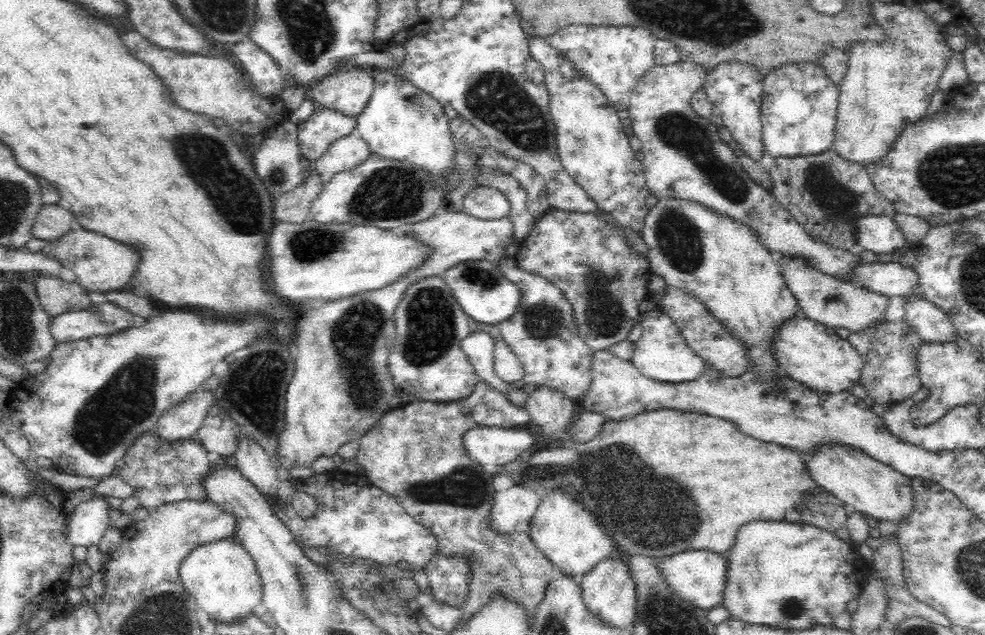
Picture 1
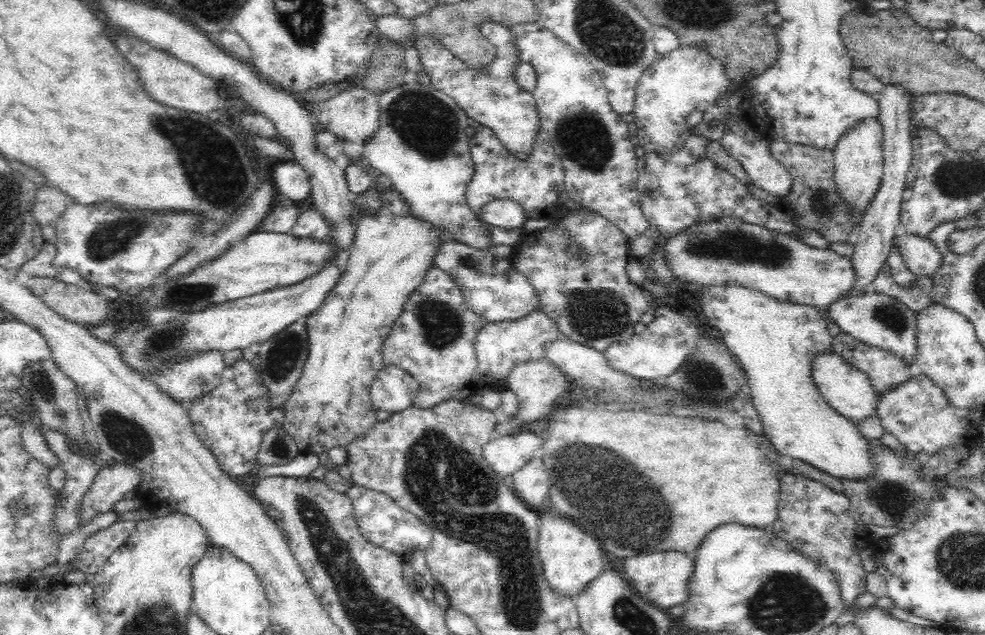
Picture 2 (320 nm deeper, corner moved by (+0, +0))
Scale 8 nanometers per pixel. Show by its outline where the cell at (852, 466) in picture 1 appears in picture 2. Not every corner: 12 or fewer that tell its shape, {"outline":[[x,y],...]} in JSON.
{"outline":[[700,292],[782,456],[872,476],[868,440],[812,378],[826,315]]}

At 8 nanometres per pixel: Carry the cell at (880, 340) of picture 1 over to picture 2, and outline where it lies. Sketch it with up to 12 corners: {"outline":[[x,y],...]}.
{"outline":[[842,331],[832,352],[878,396],[911,377],[906,361]]}

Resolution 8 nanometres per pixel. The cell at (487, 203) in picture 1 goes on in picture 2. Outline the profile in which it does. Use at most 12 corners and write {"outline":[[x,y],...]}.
{"outline":[[511,200],[492,201],[482,221],[504,230],[523,230],[521,206]]}

